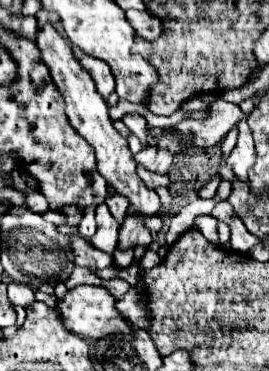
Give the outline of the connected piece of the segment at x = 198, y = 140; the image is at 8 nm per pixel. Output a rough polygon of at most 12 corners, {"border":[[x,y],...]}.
{"border":[[218,99],[208,119],[176,125],[200,149],[221,142],[246,119],[240,105]]}

